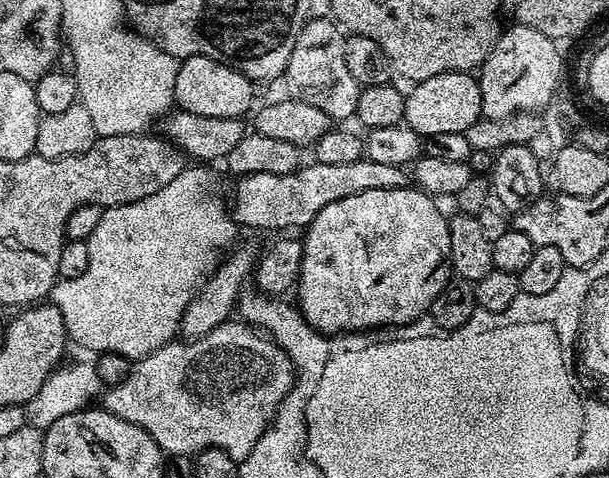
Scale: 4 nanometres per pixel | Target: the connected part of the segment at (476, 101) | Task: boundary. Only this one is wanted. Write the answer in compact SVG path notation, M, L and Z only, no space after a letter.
M471 73L439 74L417 82L407 91L404 100L404 122L422 136L458 132L463 134L470 124L481 121L482 92L480 83Z

